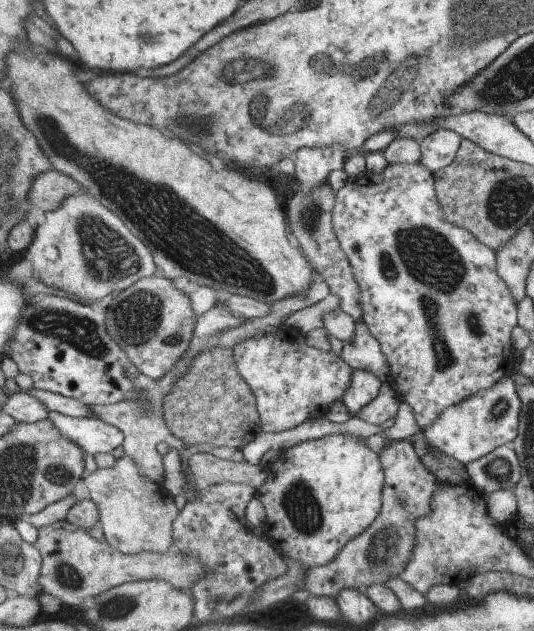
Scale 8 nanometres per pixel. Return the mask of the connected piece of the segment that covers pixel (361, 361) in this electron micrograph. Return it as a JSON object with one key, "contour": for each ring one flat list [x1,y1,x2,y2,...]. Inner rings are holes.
{"contour":[[364,321,357,322,353,342,348,341,344,344,341,356,353,370,367,369,373,374,376,374,382,383,387,383,390,379,391,367,388,360,384,357,381,343,370,333]]}

